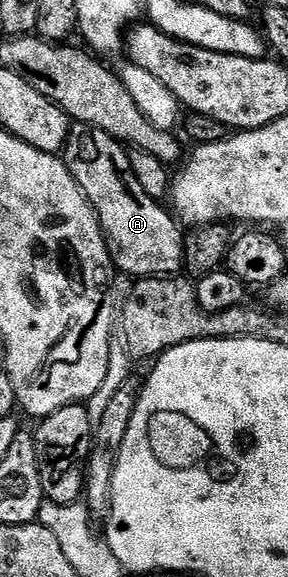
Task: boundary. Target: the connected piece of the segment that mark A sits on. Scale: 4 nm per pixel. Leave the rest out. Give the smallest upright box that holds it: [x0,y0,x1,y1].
[63,127,186,278]

